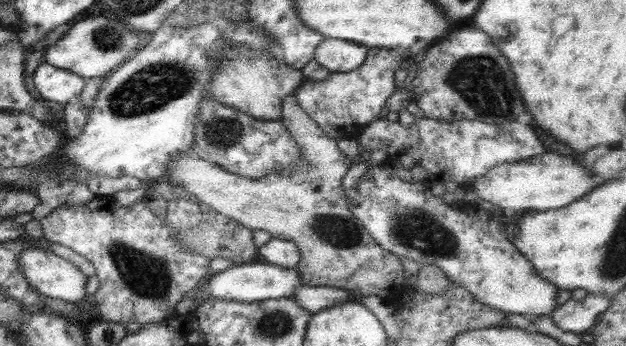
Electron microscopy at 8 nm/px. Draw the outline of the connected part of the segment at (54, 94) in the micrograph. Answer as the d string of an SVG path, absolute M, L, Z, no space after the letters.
M42 62L34 72L34 84L42 100L66 104L68 100L80 98L86 79L71 71L61 70Z

